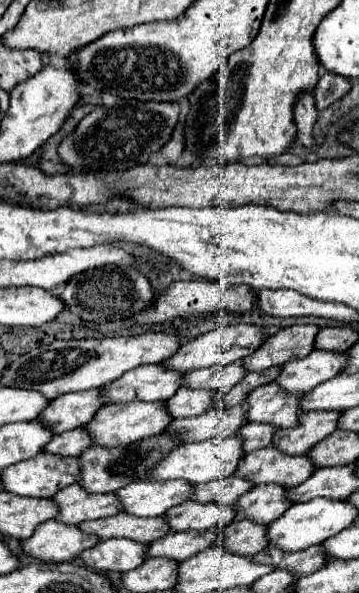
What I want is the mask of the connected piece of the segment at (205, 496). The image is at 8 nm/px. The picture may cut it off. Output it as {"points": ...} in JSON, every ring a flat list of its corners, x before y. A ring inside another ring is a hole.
{"points":[[226,478,226,480,212,480,208,484,198,484,194,486,194,494,190,496,190,500,198,500,198,502,222,502,222,504,230,504,234,502,234,498,242,496,250,486,250,482,244,482,240,478]]}

